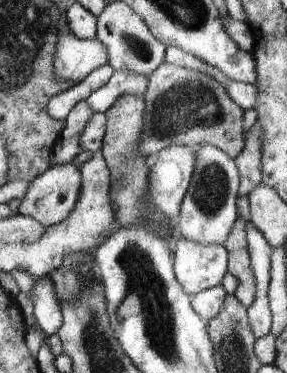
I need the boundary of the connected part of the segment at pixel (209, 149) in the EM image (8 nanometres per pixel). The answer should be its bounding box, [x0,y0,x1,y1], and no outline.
[178,143,240,246]

